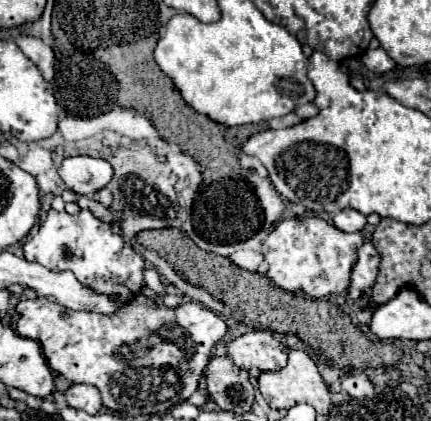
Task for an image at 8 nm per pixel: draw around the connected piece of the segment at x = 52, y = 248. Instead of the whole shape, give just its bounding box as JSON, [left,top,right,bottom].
[24,210,144,300]

